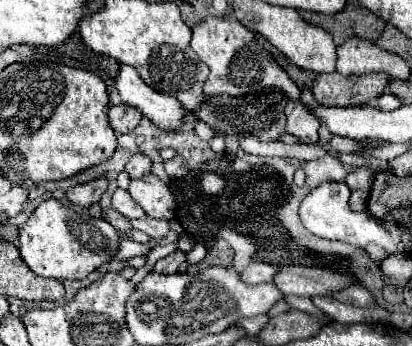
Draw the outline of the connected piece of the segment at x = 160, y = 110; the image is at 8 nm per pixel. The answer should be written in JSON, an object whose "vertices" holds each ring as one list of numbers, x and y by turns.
{"vertices":[[119,63,115,85,117,85,117,91,123,99,123,103,143,111,143,115,149,117,157,127,161,127,165,131,179,129,181,117,185,113,181,103,175,97,163,95,163,93,151,89,149,85,145,85,133,67]]}

